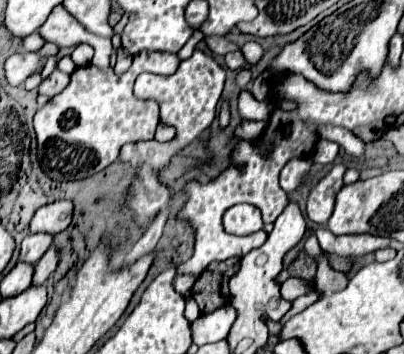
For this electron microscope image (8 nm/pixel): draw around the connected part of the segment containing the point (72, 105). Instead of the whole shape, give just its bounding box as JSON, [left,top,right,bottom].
[34,53,180,181]

